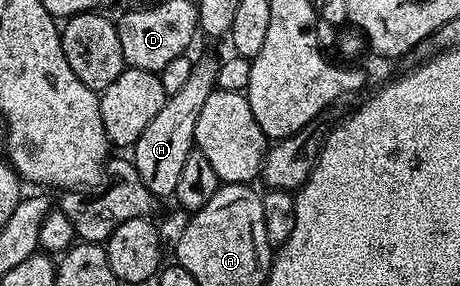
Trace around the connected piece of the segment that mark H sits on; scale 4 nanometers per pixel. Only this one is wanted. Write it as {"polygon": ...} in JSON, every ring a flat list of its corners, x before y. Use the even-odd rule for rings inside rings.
{"polygon":[[196,57,190,79,186,79,186,87,182,91,174,91,165,100,162,111,150,119,146,131,138,135,134,152,134,164,138,175,146,183,146,187,157,199,171,198,178,187,178,174,182,172,182,166,186,159,194,151,196,140,194,139,194,127,198,119,198,111,202,111,202,103,210,99,213,89,217,88,216,76,220,70,220,61,212,57]]}

